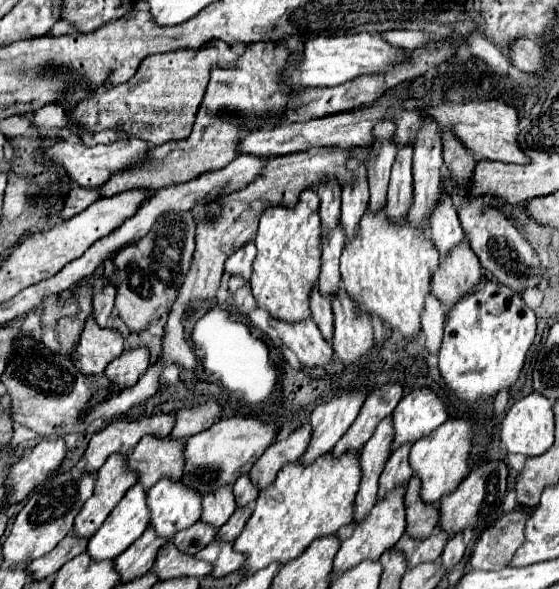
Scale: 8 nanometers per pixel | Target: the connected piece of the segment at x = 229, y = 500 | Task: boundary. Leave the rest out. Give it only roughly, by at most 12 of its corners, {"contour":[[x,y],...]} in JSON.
{"contour":[[231,486],[203,496],[201,522],[219,528],[235,512]]}

